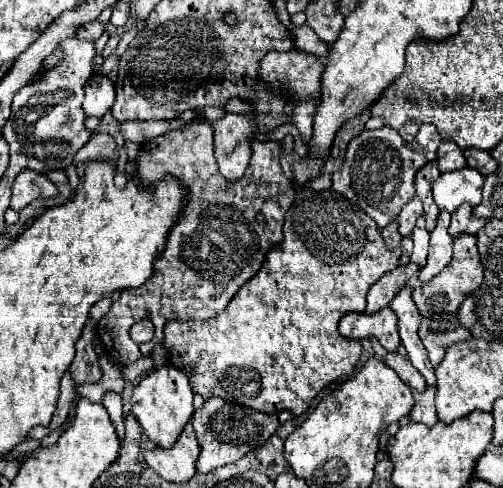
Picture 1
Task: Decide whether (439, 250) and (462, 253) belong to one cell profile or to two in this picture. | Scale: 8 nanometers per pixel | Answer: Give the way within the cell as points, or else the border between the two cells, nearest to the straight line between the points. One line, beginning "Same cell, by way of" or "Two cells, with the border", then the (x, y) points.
Two cells, with the border (423, 283), (430, 281), (447, 267), (452, 259), (454, 238)

